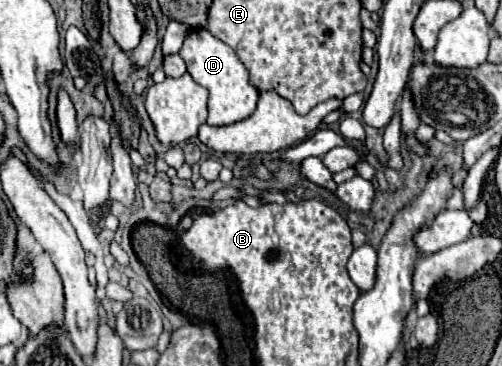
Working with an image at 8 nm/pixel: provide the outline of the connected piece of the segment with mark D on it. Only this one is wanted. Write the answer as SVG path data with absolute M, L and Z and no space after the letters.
M194 29L180 49L188 73L196 83L208 89L208 125L232 125L254 113L258 103L258 89L250 83L248 71L238 59L236 51L224 41L216 39L208 29Z

